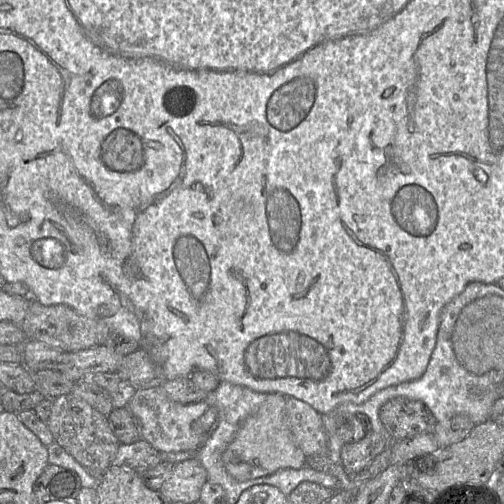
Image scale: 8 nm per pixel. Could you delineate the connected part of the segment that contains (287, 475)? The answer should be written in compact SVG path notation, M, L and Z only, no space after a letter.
M308 465L299 469L284 468L267 476L260 477L259 483L272 484L279 488L283 494L289 494L303 481L319 483L325 487L335 488L337 479L328 473L319 472Z

